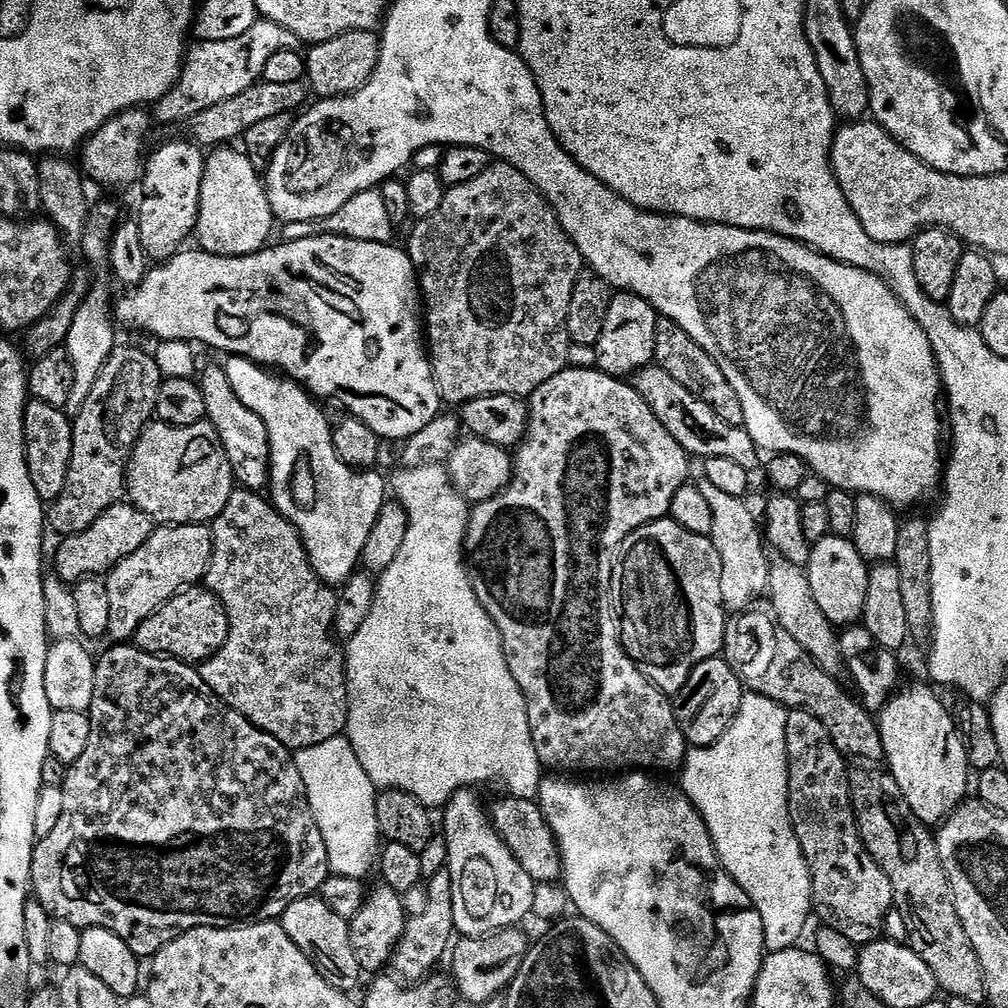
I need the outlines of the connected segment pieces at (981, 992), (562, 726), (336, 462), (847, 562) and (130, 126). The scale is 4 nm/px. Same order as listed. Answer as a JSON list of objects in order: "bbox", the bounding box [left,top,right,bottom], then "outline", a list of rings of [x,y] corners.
[{"bbox":[848,766,988,1005],"outline":[[[872,766],[857,768],[860,769],[848,777],[856,825],[866,850],[890,878],[893,905],[906,918],[908,944],[930,966],[941,993],[949,992],[951,999],[983,1005],[988,1000],[986,973],[970,938],[966,938],[962,918],[958,918],[950,878],[946,878],[938,858],[935,835],[910,810],[910,802],[902,798],[902,790],[898,790],[898,782],[891,774],[876,772],[880,770]]]},{"bbox":[464,366,690,774],"outline":[[[569,366],[562,369],[558,374],[554,374],[554,378],[550,378],[550,382],[542,382],[542,386],[538,386],[527,405],[528,429],[524,431],[524,439],[514,449],[512,481],[497,496],[471,509],[468,529],[464,534],[464,554],[468,581],[472,584],[478,602],[484,607],[486,614],[490,614],[494,626],[498,626],[506,666],[510,666],[510,674],[514,674],[514,682],[518,682],[526,698],[530,738],[534,742],[534,750],[545,769],[561,768],[564,771],[561,773],[564,774],[612,774],[617,770],[652,770],[648,768],[679,769],[688,754],[688,739],[678,726],[678,718],[674,718],[671,699],[643,676],[640,668],[620,645],[618,616],[614,611],[612,595],[612,571],[616,552],[627,536],[650,522],[665,519],[671,513],[674,494],[678,494],[680,487],[690,480],[688,451],[678,446],[678,442],[674,442],[670,430],[666,430],[666,426],[662,426],[662,422],[654,418],[654,410],[650,410],[650,406],[642,402],[642,394],[638,394],[638,390],[634,390],[631,383],[625,382],[621,377],[601,372],[595,366]]]},{"bbox":[222,356,386,586],"outline":[[[228,356],[222,366],[226,370],[226,378],[230,378],[230,386],[234,386],[234,394],[238,394],[241,402],[250,406],[250,410],[266,422],[272,463],[271,503],[300,531],[306,554],[321,580],[333,586],[347,584],[361,567],[360,555],[366,546],[366,538],[370,538],[370,530],[374,530],[374,522],[378,522],[378,510],[382,510],[386,503],[386,480],[379,476],[379,471],[357,470],[340,461],[332,441],[333,425],[328,424],[323,410],[319,408],[321,405],[303,384],[295,384],[293,380],[241,356]]]},{"bbox":[806,534,869,626],"outline":[[[829,534],[812,545],[812,553],[806,565],[810,590],[814,590],[818,607],[831,624],[856,626],[863,621],[869,567],[868,561],[862,558],[862,554],[858,554],[851,539]]]},{"bbox":[78,107,154,188],"outline":[[[147,107],[127,108],[125,112],[119,112],[117,116],[107,120],[82,145],[78,164],[83,175],[91,183],[93,180],[104,188],[128,188],[131,184],[139,185],[146,163],[144,147],[148,144],[148,135],[151,134],[152,128],[154,129],[154,120]]]}]

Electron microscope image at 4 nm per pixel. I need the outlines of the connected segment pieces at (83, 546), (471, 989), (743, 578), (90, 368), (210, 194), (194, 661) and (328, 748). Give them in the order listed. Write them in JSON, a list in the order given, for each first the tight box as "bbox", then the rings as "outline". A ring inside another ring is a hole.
[{"bbox":[55,502,154,586],"outline":[[[121,502],[110,506],[94,526],[82,530],[73,536],[65,536],[59,541],[60,549],[56,552],[55,575],[65,584],[74,586],[79,580],[91,576],[100,578],[115,568],[119,560],[129,556],[138,546],[142,546],[151,538],[154,521],[142,510],[138,510],[130,502]]]},{"bbox":[450,927,530,1006],"outline":[[[519,927],[503,928],[488,936],[465,936],[457,939],[450,949],[452,980],[460,996],[468,1004],[483,1006],[488,1000],[497,999],[518,974],[530,947],[530,939]]]},{"bbox":[695,478,770,610],"outline":[[[703,478],[695,481],[698,490],[702,490],[702,498],[710,502],[712,515],[713,546],[718,550],[718,558],[722,558],[722,598],[725,609],[743,610],[753,607],[756,600],[768,590],[768,569],[770,556],[766,551],[766,541],[762,535],[758,516],[744,505],[745,501],[738,496],[722,494],[710,481]]]},{"bbox":[63,283,116,418],"outline":[[[97,283],[82,302],[78,314],[74,314],[74,323],[70,325],[70,334],[63,347],[70,354],[70,362],[74,362],[74,387],[70,390],[70,402],[66,409],[69,417],[75,418],[80,413],[86,398],[90,398],[90,390],[94,390],[94,382],[98,382],[98,374],[102,374],[106,362],[116,351],[115,327],[110,300],[108,304],[108,288]]]},{"bbox":[194,146,274,256],"outline":[[[221,146],[207,153],[202,178],[200,213],[194,233],[199,251],[215,256],[249,256],[269,247],[274,217],[265,177],[252,165],[247,152]]]},{"bbox":[134,586,230,666],"outline":[[[193,586],[170,598],[142,626],[138,626],[134,637],[135,647],[155,656],[167,656],[174,660],[183,660],[185,664],[199,666],[209,660],[222,646],[226,646],[226,638],[230,630],[230,622],[226,614],[226,606],[213,592],[203,586]]]},{"bbox":[295,735,382,880],"outline":[[[347,735],[318,742],[318,746],[301,748],[295,758],[318,830],[322,830],[322,842],[326,842],[331,875],[364,880],[371,868],[373,871],[382,847],[378,818],[374,814],[376,785],[366,770],[362,770],[362,762],[358,762]]]}]

